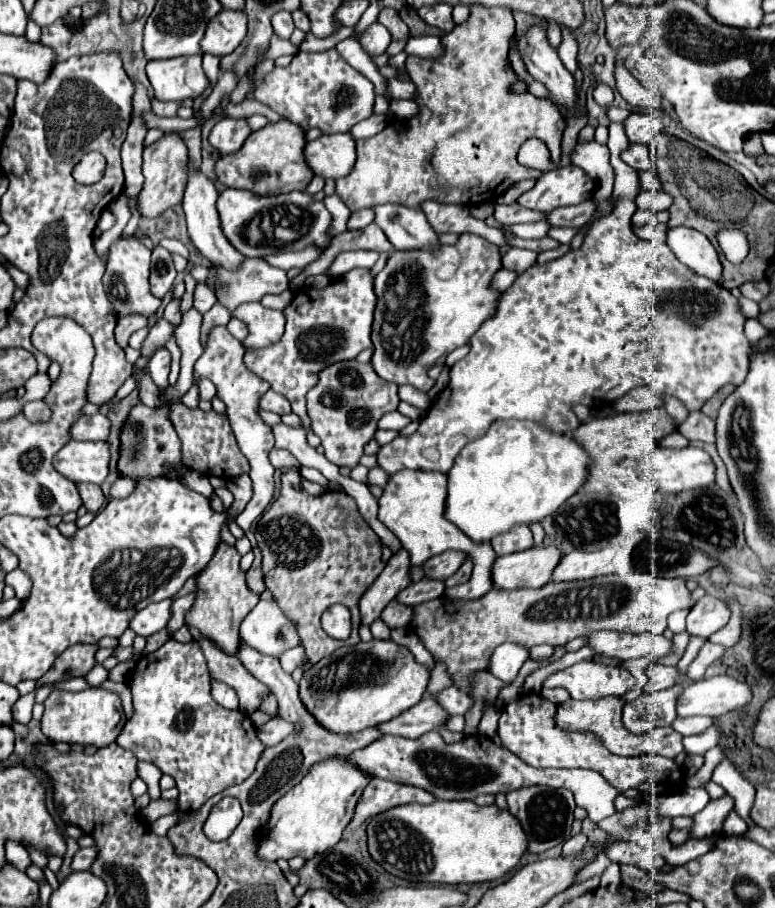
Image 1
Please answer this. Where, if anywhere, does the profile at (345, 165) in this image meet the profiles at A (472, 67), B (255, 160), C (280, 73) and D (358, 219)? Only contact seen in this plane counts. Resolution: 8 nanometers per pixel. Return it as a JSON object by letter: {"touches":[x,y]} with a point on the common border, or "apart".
{"A":{"touches":[354,163]},"B":{"touches":[306,160]},"C":{"touches":[336,133]},"D":"apart"}

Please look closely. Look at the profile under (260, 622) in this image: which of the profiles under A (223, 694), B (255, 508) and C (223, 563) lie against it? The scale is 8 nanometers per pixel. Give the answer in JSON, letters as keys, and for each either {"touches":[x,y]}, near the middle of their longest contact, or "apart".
{"A":"apart","B":"apart","C":{"touches":[244,617]}}

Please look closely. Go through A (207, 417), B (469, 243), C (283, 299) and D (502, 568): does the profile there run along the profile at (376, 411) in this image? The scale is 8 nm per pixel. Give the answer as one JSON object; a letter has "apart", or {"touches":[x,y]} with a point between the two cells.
{"A":"apart","B":{"touches":[380,376]},"C":"apart","D":"apart"}

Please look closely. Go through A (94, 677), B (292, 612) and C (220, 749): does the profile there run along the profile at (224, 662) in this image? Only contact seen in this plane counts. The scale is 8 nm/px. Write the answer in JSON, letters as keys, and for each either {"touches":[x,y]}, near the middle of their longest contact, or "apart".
{"A":"apart","B":"apart","C":{"touches":[204,658]}}

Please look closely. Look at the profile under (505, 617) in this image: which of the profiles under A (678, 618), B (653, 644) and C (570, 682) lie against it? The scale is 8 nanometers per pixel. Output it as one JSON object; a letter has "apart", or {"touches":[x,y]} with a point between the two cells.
{"A":{"touches":[673,612]},"B":{"touches":[623,632]},"C":"apart"}

